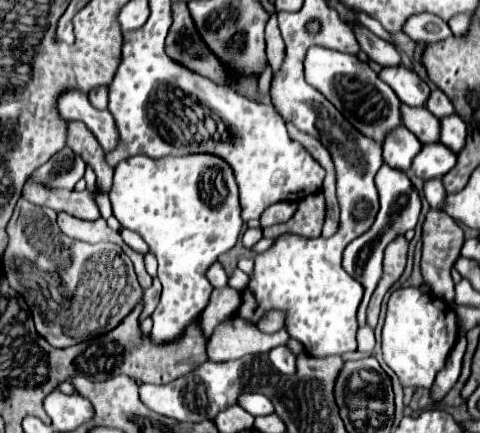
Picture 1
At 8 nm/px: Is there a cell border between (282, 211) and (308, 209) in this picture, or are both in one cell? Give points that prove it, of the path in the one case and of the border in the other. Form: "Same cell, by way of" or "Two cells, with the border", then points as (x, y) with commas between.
Two cells, with the border (262, 227), (269, 227), (274, 226), (275, 224), (288, 222), (293, 217), (293, 214), (295, 214), (295, 212), (298, 210), (298, 203)

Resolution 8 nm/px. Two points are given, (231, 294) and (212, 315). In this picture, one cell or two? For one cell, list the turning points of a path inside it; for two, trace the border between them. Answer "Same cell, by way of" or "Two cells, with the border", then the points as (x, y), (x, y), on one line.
Same cell, by way of (220, 302)

